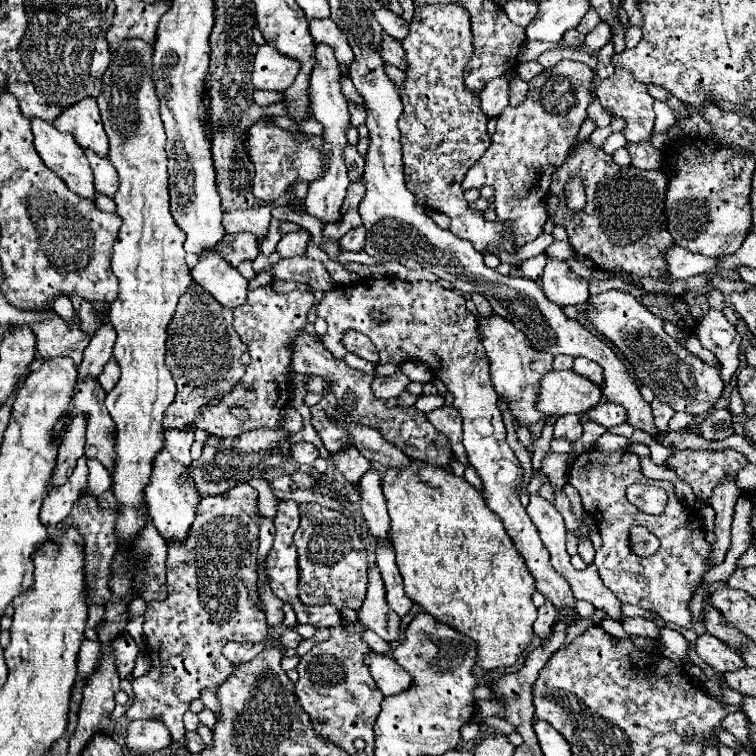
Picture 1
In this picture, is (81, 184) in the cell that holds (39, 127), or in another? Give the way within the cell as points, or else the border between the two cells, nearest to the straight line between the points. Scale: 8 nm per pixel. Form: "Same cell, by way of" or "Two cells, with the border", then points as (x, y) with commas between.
Same cell, by way of (51, 135), (70, 156)

